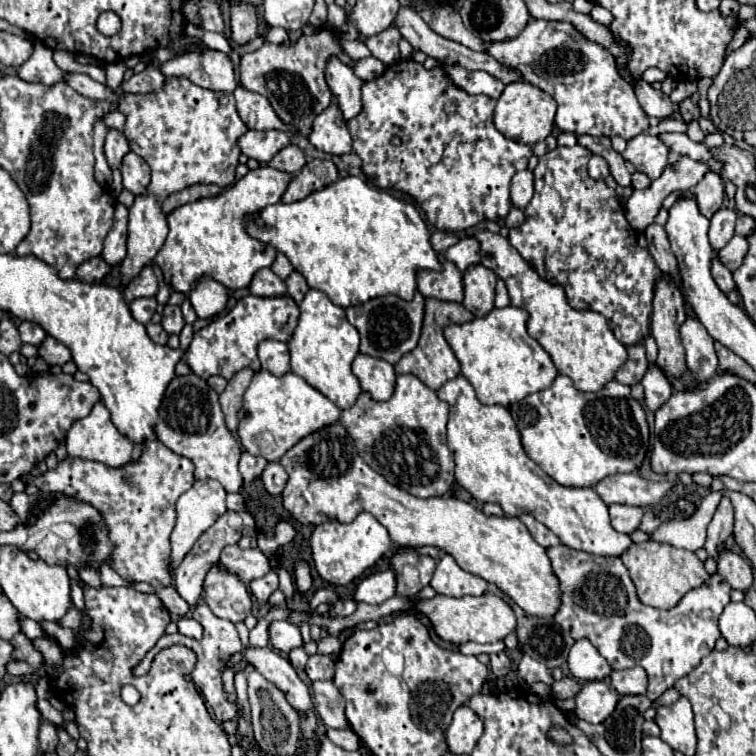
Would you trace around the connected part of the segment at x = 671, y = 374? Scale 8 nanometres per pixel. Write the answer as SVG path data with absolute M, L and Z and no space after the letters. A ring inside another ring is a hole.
M662 276L660 282L656 284L654 310L652 310L652 318L650 318L650 328L652 328L652 336L656 338L656 344L658 344L656 366L662 368L668 378L682 378L682 376L686 374L684 346L682 346L682 340L680 340L680 326L682 326L684 320L686 320L684 294L682 294L682 290L676 288L666 276Z

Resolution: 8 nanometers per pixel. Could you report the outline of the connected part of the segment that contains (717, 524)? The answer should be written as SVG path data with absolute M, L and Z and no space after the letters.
M724 496L714 512L710 526L708 526L708 538L704 544L708 556L712 556L714 560L718 558L718 548L724 546L724 540L732 534L732 520L734 520L732 504L730 504L728 496Z

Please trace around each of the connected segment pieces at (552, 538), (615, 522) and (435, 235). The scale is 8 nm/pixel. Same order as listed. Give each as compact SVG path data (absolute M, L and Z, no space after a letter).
M522 514L522 516L518 516L518 518L528 526L532 538L534 538L538 544L542 544L542 546L546 546L546 548L560 544L558 536L556 536L554 532L550 532L542 522L538 522L534 516L530 516L530 514Z
M612 504L610 506L612 526L624 534L632 534L634 530L638 530L642 514L644 514L644 510L638 506L626 506L626 504Z
M434 230L434 232L432 232L432 238L430 238L432 248L434 248L438 254L446 252L446 250L448 250L450 246L454 246L454 242L458 242L458 240L460 240L460 234L442 232L442 230Z

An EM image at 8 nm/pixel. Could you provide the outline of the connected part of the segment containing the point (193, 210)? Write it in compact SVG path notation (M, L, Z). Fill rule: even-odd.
M270 166L248 170L248 174L224 194L214 198L202 198L176 208L168 216L168 238L154 258L164 274L164 280L170 282L172 290L188 294L202 274L224 284L228 290L240 290L250 286L258 270L270 268L278 250L252 238L246 230L246 218L258 214L270 204L278 204L282 194L286 192L286 186L290 184L290 178L292 174L274 170Z

